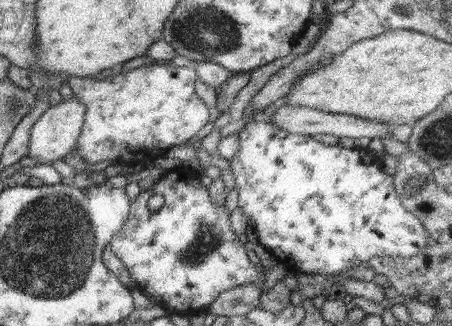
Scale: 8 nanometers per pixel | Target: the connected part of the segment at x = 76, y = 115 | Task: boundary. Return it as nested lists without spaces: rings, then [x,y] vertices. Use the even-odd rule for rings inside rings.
[[[74,95],[58,105],[50,105],[31,127],[26,156],[37,158],[41,164],[52,164],[55,160],[67,156],[75,148],[78,136],[81,134],[85,109],[85,105]]]

